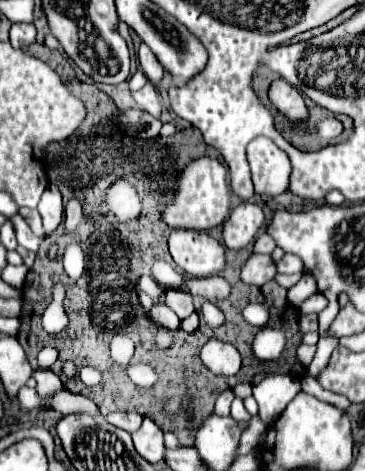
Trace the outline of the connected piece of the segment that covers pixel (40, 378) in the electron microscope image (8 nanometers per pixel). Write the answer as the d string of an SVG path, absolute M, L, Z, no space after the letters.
M38 369L32 374L36 379L36 391L42 397L49 397L57 391L64 388L64 384L60 377L55 373L51 373L50 369Z

